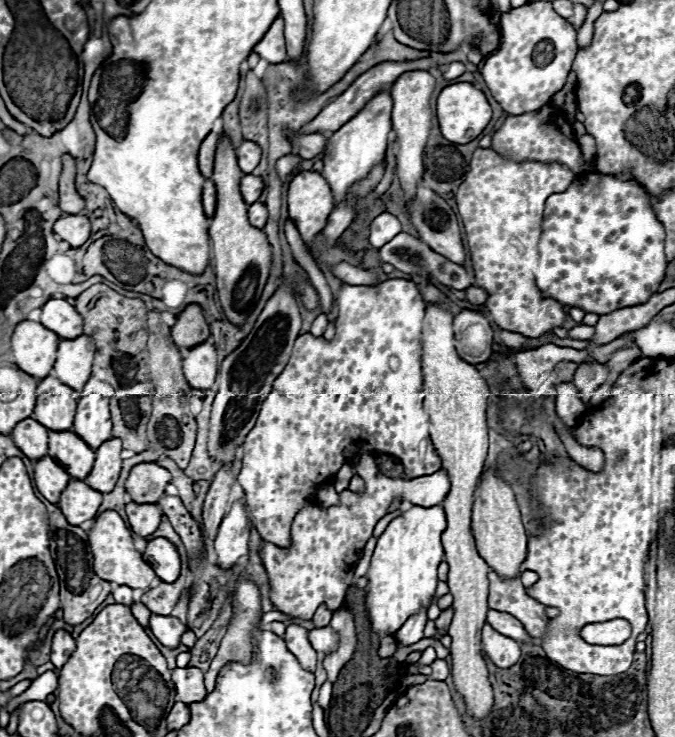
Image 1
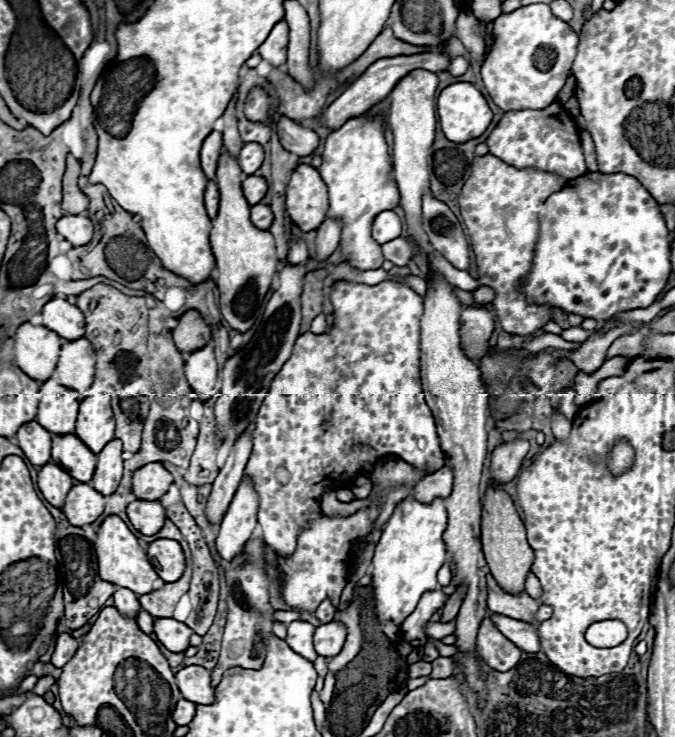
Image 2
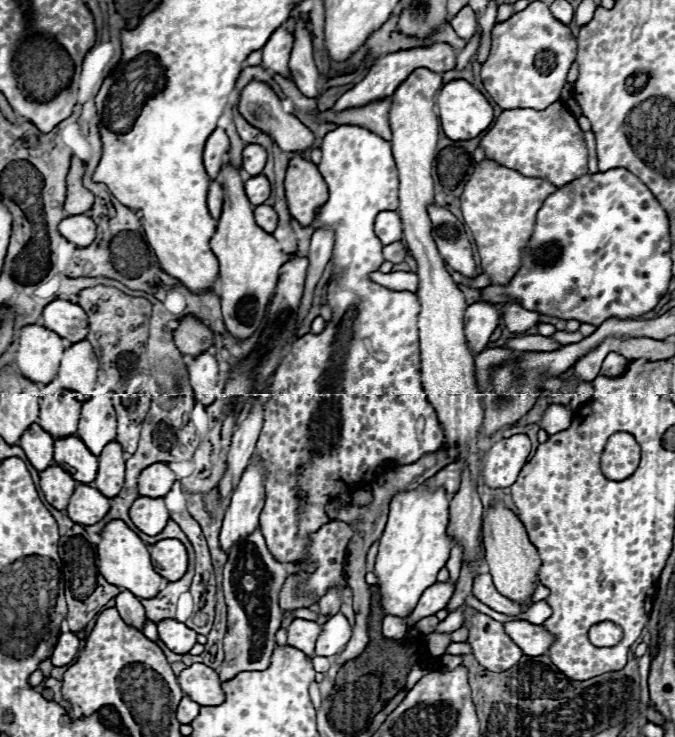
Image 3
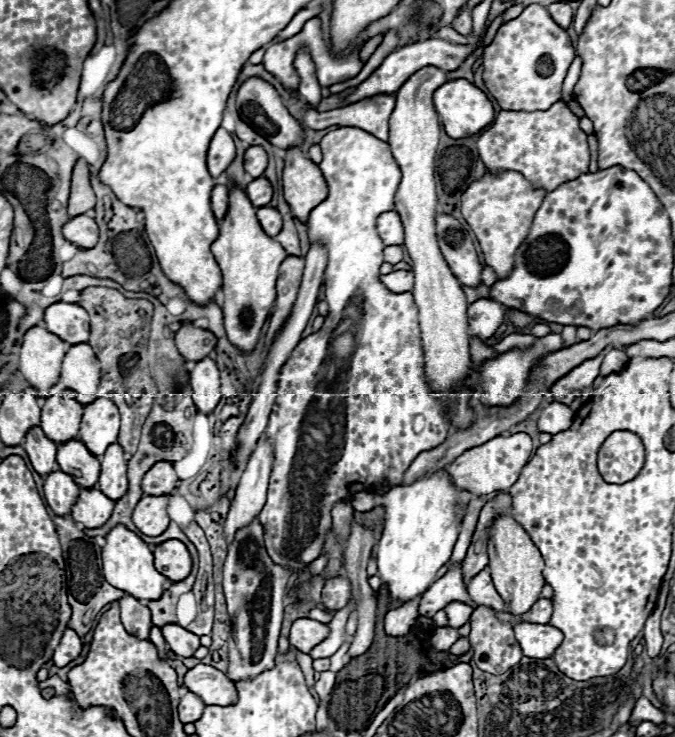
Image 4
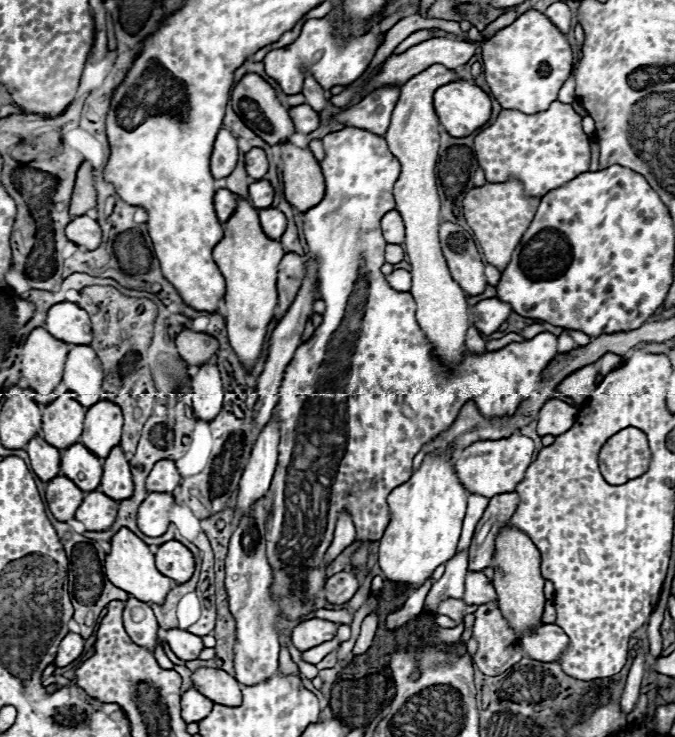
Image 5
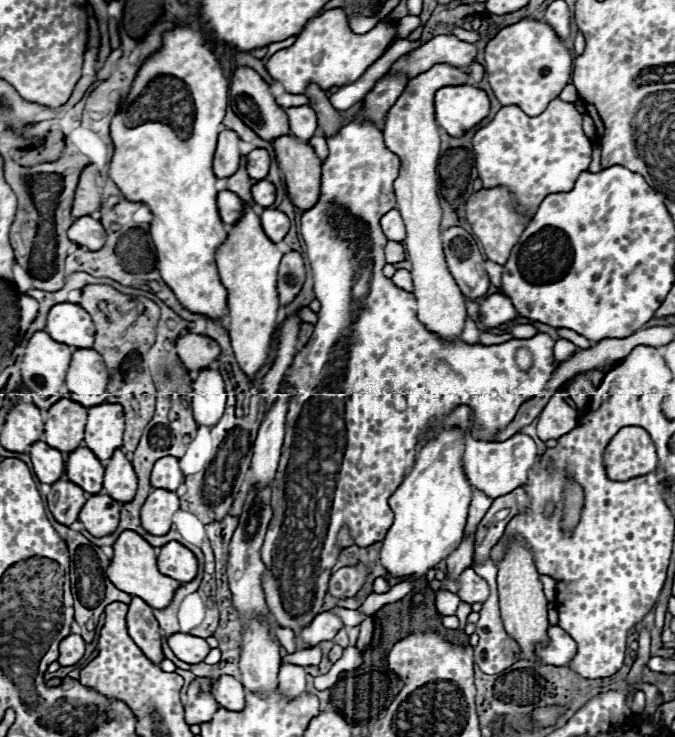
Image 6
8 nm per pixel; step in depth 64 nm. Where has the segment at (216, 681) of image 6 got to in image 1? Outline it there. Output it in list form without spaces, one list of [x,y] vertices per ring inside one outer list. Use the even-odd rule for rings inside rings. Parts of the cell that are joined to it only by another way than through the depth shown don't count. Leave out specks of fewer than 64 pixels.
[[[176,668],[172,672],[172,680],[176,684],[178,700],[184,700],[186,704],[200,702],[204,700],[204,696],[208,696],[204,688],[204,672],[200,668]]]

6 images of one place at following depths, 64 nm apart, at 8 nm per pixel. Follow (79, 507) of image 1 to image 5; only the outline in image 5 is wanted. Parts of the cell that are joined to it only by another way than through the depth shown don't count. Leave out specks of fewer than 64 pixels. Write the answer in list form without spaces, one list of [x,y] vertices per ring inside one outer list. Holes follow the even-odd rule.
[[[88,492],[76,510],[76,520],[80,520],[86,530],[104,532],[116,520],[116,500],[108,498],[102,492]]]

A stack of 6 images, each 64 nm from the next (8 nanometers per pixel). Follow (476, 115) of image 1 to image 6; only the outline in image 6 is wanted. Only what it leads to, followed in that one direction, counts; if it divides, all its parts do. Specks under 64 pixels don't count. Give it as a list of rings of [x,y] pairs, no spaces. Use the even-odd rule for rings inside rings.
[[[462,84],[444,86],[436,92],[436,122],[450,134],[462,136],[488,116],[490,100],[484,90]]]

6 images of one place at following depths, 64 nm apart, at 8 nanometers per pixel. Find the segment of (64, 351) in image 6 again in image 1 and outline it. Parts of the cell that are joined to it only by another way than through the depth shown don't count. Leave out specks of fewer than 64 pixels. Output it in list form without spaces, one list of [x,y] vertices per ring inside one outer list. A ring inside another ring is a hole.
[[[22,320],[12,334],[12,354],[20,370],[28,372],[42,380],[50,374],[52,364],[56,362],[56,348],[60,336],[44,328],[38,322]]]

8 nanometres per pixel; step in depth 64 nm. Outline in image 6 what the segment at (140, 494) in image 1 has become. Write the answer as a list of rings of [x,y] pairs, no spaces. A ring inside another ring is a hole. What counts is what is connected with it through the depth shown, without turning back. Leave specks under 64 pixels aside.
[[[166,456],[154,464],[154,470],[150,476],[152,488],[168,488],[170,492],[174,492],[182,482],[184,482],[184,474],[178,466],[178,458]]]

